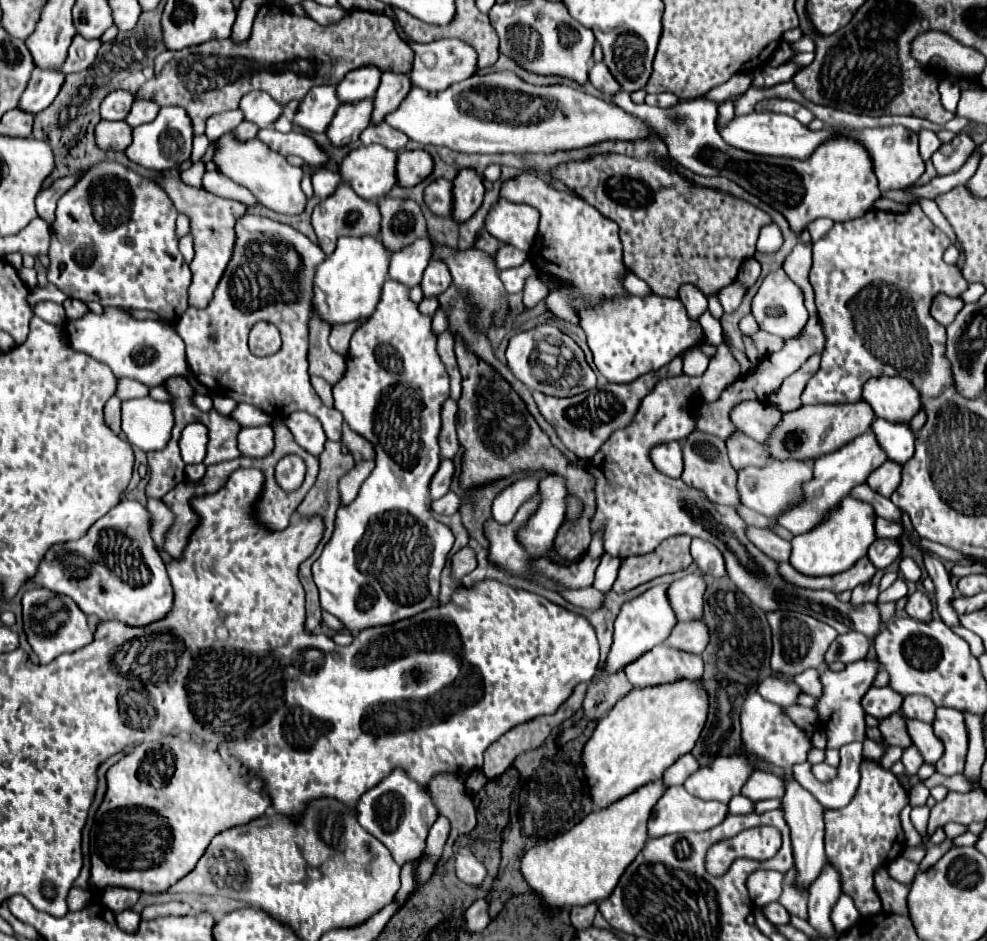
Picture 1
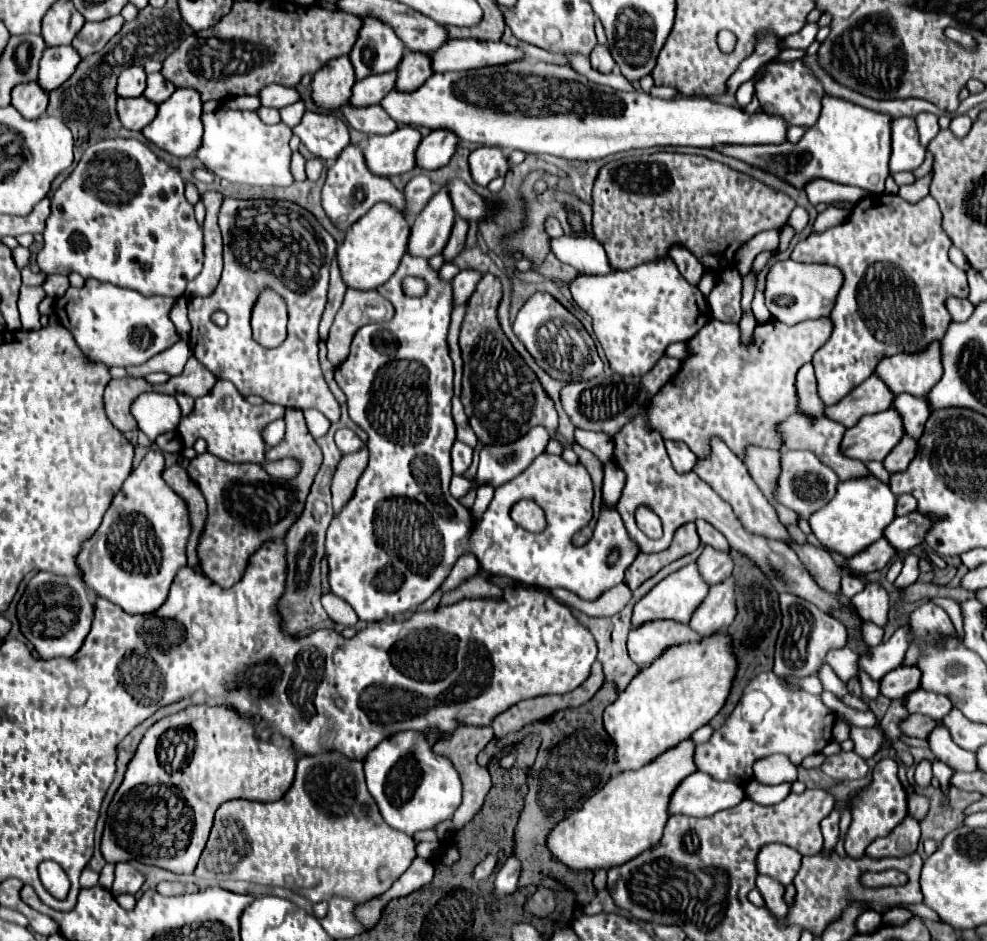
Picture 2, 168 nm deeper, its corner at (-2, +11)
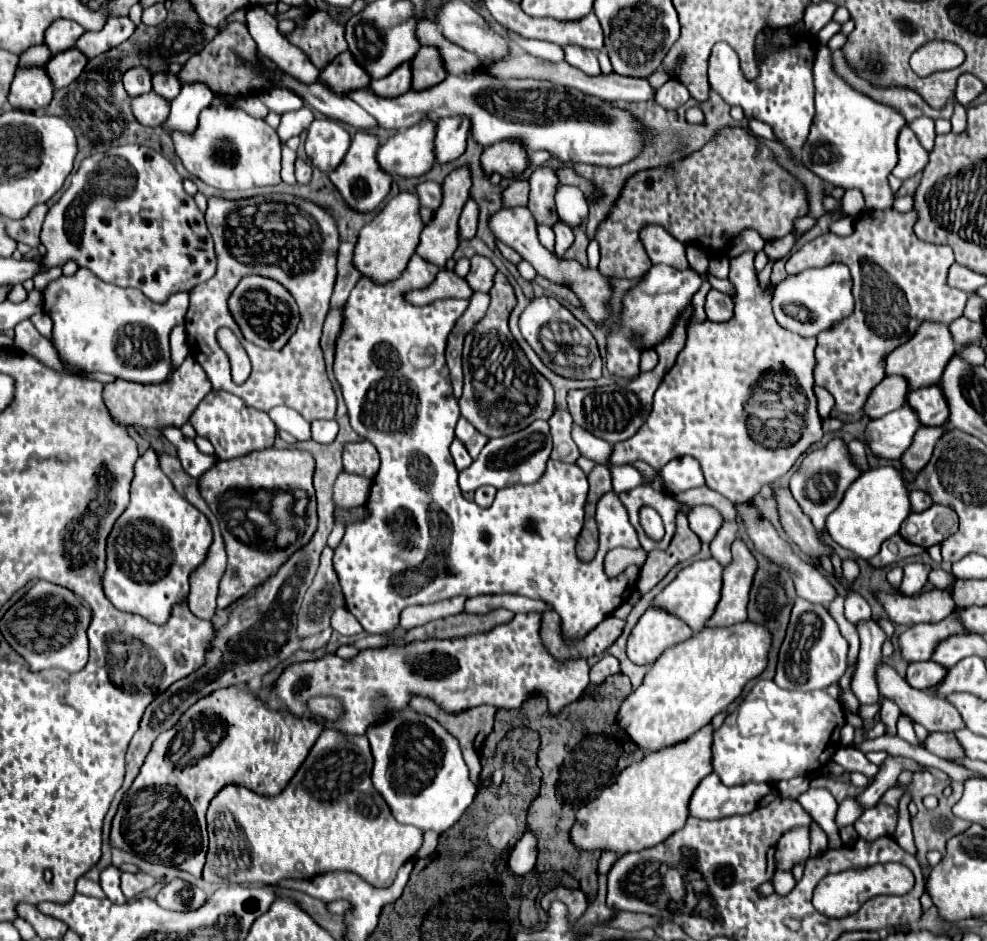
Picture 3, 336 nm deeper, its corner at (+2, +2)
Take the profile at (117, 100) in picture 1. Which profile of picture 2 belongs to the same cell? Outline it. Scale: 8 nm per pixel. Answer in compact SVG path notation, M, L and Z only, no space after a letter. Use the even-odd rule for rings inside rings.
M128 67L120 73L118 85L116 85L116 95L130 99L130 97L140 97L146 89L146 73L142 67Z

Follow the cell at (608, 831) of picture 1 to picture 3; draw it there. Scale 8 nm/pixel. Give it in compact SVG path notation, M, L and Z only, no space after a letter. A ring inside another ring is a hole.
M706 724L684 742L648 752L640 762L620 772L612 786L576 812L576 824L570 832L572 842L580 850L614 850L622 856L630 850L656 846L684 828L688 800L700 780L712 772L712 734L712 724Z

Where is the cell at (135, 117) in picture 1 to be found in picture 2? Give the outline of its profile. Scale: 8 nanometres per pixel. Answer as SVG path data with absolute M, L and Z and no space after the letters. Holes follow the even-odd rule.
M152 73L152 75L148 75L148 83L146 83L144 97L146 97L146 99L152 99L152 103L160 105L160 103L164 103L174 91L176 91L176 87L174 87L172 83L168 83L160 73Z

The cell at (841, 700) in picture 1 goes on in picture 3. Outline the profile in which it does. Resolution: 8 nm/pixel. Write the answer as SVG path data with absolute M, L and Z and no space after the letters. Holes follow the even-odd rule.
M952 612L948 618L932 624L916 624L908 628L900 636L900 654L908 662L918 662L918 660L930 660L932 652L936 646L956 634L970 634L958 618L958 612Z

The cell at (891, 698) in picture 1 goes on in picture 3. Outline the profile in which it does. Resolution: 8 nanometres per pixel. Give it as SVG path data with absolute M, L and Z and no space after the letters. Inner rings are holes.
M926 660L926 662L916 662L916 664L908 666L906 682L912 688L926 690L926 688L932 688L932 686L938 686L944 680L946 674L948 674L948 668Z

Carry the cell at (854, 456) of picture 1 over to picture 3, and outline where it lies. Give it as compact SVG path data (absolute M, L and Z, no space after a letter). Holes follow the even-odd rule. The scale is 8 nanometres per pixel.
M904 404L902 408L872 420L866 428L866 438L876 456L896 460L908 450L918 428L918 416L912 412L908 404Z

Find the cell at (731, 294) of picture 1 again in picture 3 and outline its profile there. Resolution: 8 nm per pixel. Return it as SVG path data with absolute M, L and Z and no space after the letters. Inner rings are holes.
M790 232L790 234L784 236L784 238L766 242L764 252L770 256L770 260L780 260L780 258L784 258L784 256L790 254L790 250L796 246L798 240L800 240L800 234L798 234L798 232Z

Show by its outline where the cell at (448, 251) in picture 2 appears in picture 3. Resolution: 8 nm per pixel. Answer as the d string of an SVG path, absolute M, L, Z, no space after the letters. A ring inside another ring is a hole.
M470 198L464 208L462 208L462 216L460 216L460 236L462 238L472 238L476 236L476 228L478 228L478 202L474 198Z

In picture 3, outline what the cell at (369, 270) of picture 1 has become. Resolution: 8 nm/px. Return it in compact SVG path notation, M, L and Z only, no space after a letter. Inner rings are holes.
M402 190L398 196L390 198L386 206L380 210L380 214L374 216L370 224L366 224L360 232L360 238L356 242L356 252L354 252L354 266L364 274L372 276L372 280L378 282L388 282L398 278L410 256L416 252L420 232L424 228L422 216L420 216L420 198L414 190Z

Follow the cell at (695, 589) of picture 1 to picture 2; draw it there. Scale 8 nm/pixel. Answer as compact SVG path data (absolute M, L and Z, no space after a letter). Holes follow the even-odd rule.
M704 547L704 551L696 559L696 565L698 565L698 571L700 571L704 583L708 583L710 587L716 585L716 583L722 583L732 573L730 555L716 551L712 547Z

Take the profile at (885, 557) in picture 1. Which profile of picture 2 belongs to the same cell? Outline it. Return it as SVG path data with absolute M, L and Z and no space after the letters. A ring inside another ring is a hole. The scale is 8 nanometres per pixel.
M918 511L906 515L906 517L896 517L886 529L884 529L884 539L896 547L896 551L910 551L912 547L920 545L924 541L926 531L930 529L930 519L920 515Z

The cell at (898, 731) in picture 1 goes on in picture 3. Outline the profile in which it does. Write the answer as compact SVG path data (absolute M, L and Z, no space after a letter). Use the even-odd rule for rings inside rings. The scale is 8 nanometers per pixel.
M932 732L926 738L924 748L932 754L936 754L942 760L954 762L958 758L964 758L964 750L960 748L960 742L956 740L954 734L946 734L946 732Z

